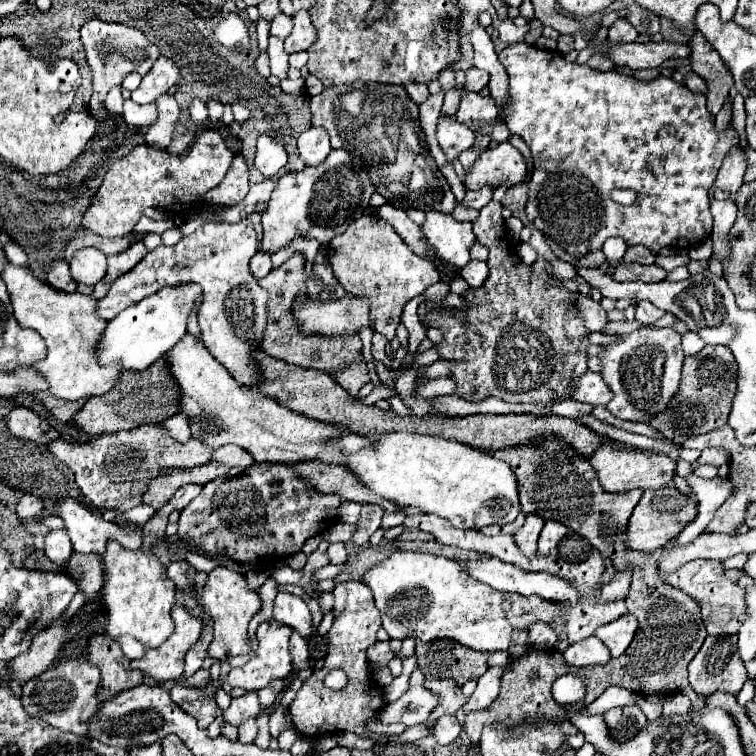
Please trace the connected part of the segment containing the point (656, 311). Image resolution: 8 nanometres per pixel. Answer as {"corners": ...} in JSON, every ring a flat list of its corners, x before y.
{"corners":[[642,300,636,308,636,320,642,322,642,324,652,324,656,322,658,318,662,318,666,314,666,310,662,308,656,308,650,300]]}

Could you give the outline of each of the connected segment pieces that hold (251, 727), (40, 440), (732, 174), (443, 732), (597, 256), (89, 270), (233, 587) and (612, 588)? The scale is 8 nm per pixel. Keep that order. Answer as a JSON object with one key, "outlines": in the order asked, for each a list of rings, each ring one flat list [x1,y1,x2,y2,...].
{"outlines":[[[248,720,246,724,240,724,238,730,240,730,238,734,240,734,242,742,254,742,256,736,258,736,258,726,256,726,254,720]],[[16,406,8,414,6,422,8,422,10,432,14,432,14,436,22,436,36,444,48,444,58,438,58,432,44,418,40,418,36,412,24,406]],[[738,144,738,148,730,148,730,152,726,154,724,158,724,164,718,172,718,178,716,178,716,188,722,188,730,194,738,192,738,188,742,186,744,182,744,172,746,172,746,148,742,148]],[[444,714,440,718,440,722,436,722,436,726,434,726,434,736,436,736,438,744,452,744,460,736,460,730,462,730,462,726,456,720,456,716]],[[598,250,595,252,588,252,580,262,578,262,578,266,582,267,591,267,598,268,601,264,606,261,606,257,602,250]],[[84,248,78,254,74,254,70,262,72,276,78,284,94,286,106,276,106,268,108,268,106,254,98,248]],[[218,564,208,574,198,600,200,600,202,608,214,620,214,640,208,648,208,656,212,656,216,660,228,660,238,654,248,654,252,650,250,640,248,640,248,624,250,624,252,616,260,610,260,596,258,596,258,592,248,588,246,578,240,572,234,572,234,570,226,568,224,564]],[[616,572,614,580,606,584,606,588,600,590,600,600,602,602,614,602,614,600,626,600,630,592,630,572]]]}

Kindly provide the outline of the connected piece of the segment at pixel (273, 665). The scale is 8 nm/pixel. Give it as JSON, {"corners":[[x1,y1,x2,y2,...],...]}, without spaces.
{"corners":[[276,620,270,622,262,622,256,630,256,638,258,638,258,648,254,652,254,656,250,658,248,664,244,664,242,668,232,668,228,674,228,686,240,686,244,690,260,690,264,688,270,680,276,678,286,678,292,672,292,660,290,660,290,650,288,650,288,640,290,640,292,628,286,624,278,624]]}

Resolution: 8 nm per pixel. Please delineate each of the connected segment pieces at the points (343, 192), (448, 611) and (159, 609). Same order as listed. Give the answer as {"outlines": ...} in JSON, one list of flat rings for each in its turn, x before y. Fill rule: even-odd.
{"outlines":[[[332,150,330,156,318,164,318,166,306,166,304,170,298,172,286,172,280,180,278,186,272,192,272,198,268,202,266,212,262,214,262,226,264,226,264,238,260,242,260,252,276,252,278,248,286,246,290,240,304,236,304,238,314,238,320,244,328,244,334,236,342,234,350,222,358,220,370,206,370,198,376,192,370,176,368,176,368,168,354,160,352,154,348,150]],[[394,552,382,564,368,570,362,582,374,592,384,630,390,638,398,640,414,638,434,642,448,638,480,652,506,652,514,632,528,632,532,622,552,624,562,616,558,604,542,600,540,596,498,592,484,582,470,578,456,560,444,556]],[[116,540,108,542,108,550,104,554,102,590,102,598,108,608,108,638,116,640,120,636,134,636,144,646,160,646,174,632,174,622,170,618,174,596,176,586,166,576,166,566,152,552,132,552]]]}

